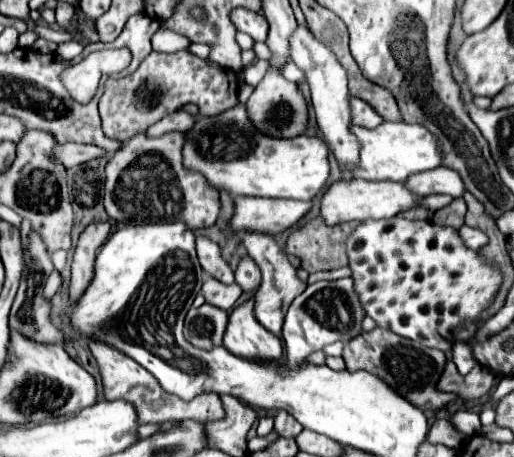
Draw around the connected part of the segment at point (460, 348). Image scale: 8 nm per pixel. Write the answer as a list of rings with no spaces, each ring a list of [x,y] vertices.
[[[470,341],[456,343],[454,349],[452,349],[452,353],[454,353],[454,363],[456,363],[456,367],[458,367],[458,371],[460,371],[462,375],[468,375],[468,373],[472,371],[472,367],[478,365]]]

